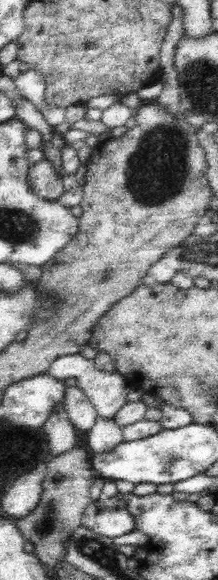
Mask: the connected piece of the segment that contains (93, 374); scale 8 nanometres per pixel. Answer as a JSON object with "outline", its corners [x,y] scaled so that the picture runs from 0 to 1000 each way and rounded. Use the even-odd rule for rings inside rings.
{"outline":[[[372,609],[275,614],[239,624],[220,634],[220,647],[271,657],[298,657],[307,652],[349,652],[353,666],[408,686],[408,691],[436,700],[445,717],[482,722],[514,722],[532,710],[583,695],[578,679],[596,676],[601,664],[541,641],[486,643],[440,634],[431,619],[390,617]]]}

